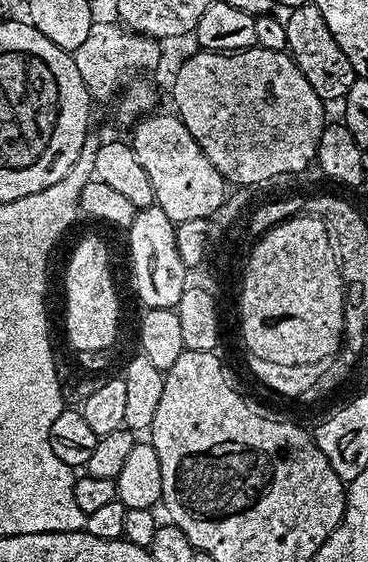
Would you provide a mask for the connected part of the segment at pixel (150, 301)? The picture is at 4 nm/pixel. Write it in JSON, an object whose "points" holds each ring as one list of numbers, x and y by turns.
{"points":[[157,203,140,209,130,224,130,277,134,280,134,293,146,309,177,309,180,295,188,287,188,270,180,263,180,253,176,251,174,226,175,222,164,215]]}

